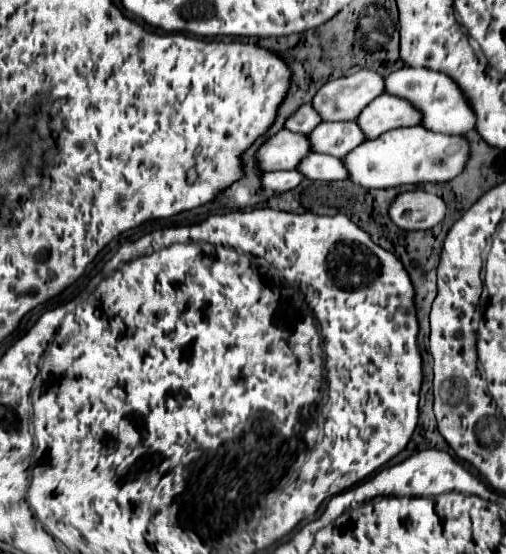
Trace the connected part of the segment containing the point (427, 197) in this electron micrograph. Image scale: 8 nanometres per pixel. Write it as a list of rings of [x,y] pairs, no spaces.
[[[425,190],[403,192],[393,200],[389,216],[403,230],[427,230],[445,218],[445,202]]]

